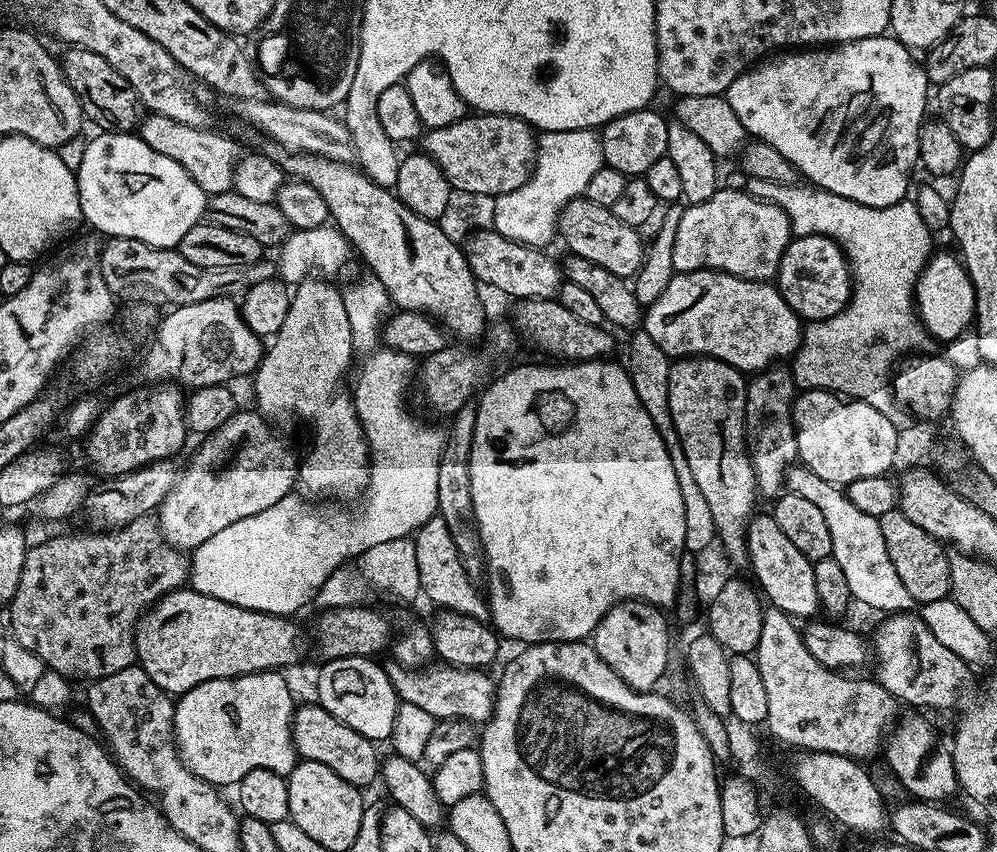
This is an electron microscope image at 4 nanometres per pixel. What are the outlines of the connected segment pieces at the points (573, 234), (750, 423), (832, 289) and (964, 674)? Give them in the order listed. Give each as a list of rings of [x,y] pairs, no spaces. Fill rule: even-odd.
[[[583,198],[572,200],[560,211],[559,235],[568,243],[567,251],[574,256],[586,258],[586,262],[598,262],[610,274],[618,274],[625,278],[632,275],[644,264],[644,244],[640,241],[641,233],[637,229],[626,226],[619,218],[614,218],[610,208],[598,206],[598,202],[590,202]]]
[[[774,366],[757,373],[747,385],[744,440],[747,442],[748,457],[751,458],[755,470],[757,493],[761,497],[773,499],[781,493],[784,475],[797,459],[797,436],[793,428],[792,403],[798,386],[791,371],[782,366]]]
[[[798,236],[789,240],[778,262],[774,283],[786,306],[790,306],[790,310],[794,310],[804,322],[834,318],[852,298],[848,259],[839,244],[829,236]]]
[[[892,614],[884,620],[876,628],[876,633],[870,636],[870,648],[874,657],[874,664],[876,660],[876,673],[874,673],[874,678],[876,682],[883,686],[889,694],[891,694],[898,702],[908,703],[912,706],[928,706],[930,708],[936,708],[942,710],[944,708],[952,707],[962,696],[966,695],[974,686],[974,674],[975,671],[973,667],[960,659],[959,656],[954,654],[952,650],[948,650],[946,646],[942,646],[942,643],[938,642],[938,639],[934,638],[934,634],[924,625],[923,621],[920,619],[919,615],[916,614]]]

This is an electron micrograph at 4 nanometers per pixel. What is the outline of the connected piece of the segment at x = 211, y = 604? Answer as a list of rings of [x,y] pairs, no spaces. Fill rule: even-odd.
[[[191,586],[176,588],[170,594],[161,596],[136,624],[136,664],[146,670],[146,674],[150,674],[153,682],[164,692],[176,698],[202,682],[245,676],[251,672],[288,670],[291,664],[298,663],[307,654],[308,648],[310,652],[309,633],[307,636],[303,626],[294,621],[292,616],[255,612],[219,601],[218,598],[196,592]]]

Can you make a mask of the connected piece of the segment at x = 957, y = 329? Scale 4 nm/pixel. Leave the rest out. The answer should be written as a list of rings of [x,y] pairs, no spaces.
[[[937,251],[928,257],[924,271],[916,280],[914,303],[916,314],[923,324],[925,333],[936,340],[951,342],[965,335],[973,327],[976,314],[974,286],[964,269],[959,255]]]

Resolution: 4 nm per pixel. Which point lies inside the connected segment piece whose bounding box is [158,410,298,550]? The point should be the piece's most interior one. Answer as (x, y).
(243, 468)

